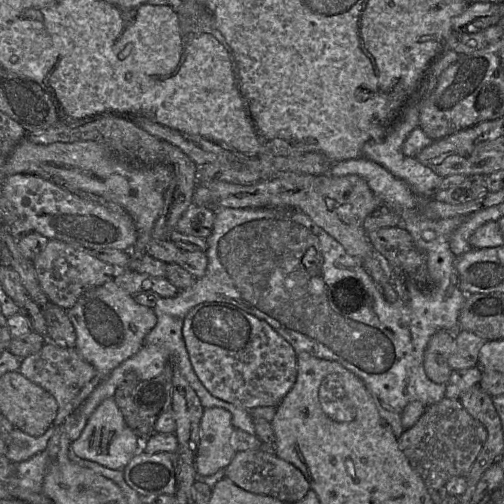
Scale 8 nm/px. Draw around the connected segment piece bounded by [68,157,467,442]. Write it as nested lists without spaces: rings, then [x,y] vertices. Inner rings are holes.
[[[365,157],[337,162],[329,173],[337,177],[357,175],[363,178],[385,206],[400,211],[402,216],[400,226],[411,234],[416,248],[426,258],[430,286],[419,288],[415,282],[408,278],[409,300],[402,302],[398,297],[395,303],[389,303],[360,261],[348,254],[335,238],[315,224],[305,213],[291,208],[274,207],[217,208],[212,233],[206,238],[208,248],[205,253],[208,258],[208,265],[204,276],[196,279],[189,288],[179,290],[173,297],[159,298],[152,308],[157,317],[156,325],[145,335],[141,349],[103,378],[84,403],[76,409],[75,422],[68,432],[70,442],[79,438],[89,417],[98,405],[105,399],[113,397],[128,372],[136,373],[141,381],[145,381],[161,375],[169,362],[178,367],[197,394],[204,409],[217,407],[228,410],[232,415],[232,423],[235,428],[255,435],[253,418],[249,412],[214,397],[193,369],[182,330],[184,319],[190,310],[204,302],[222,302],[235,305],[266,321],[292,345],[297,354],[306,352],[320,359],[335,361],[353,372],[365,384],[380,416],[391,427],[396,438],[399,438],[405,431],[402,426],[402,412],[407,404],[420,401],[428,407],[446,398],[446,384],[434,383],[425,373],[424,353],[430,339],[437,331],[446,330],[454,334],[459,331],[459,313],[467,294],[459,286],[459,277],[455,266],[456,256],[450,249],[450,238],[467,216],[440,220],[423,217],[417,208],[423,198],[429,197],[418,197],[404,181],[396,178],[380,164]]]

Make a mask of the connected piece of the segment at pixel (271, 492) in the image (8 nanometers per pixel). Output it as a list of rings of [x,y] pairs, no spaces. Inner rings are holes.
[[[264,449],[238,451],[224,469],[225,478],[251,493],[274,497],[285,503],[302,500],[310,485],[303,473],[289,462],[279,458],[274,451]]]

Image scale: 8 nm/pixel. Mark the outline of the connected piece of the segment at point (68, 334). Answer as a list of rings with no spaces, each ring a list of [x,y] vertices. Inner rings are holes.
[[[51,301],[41,308],[48,327],[45,337],[58,346],[75,348],[76,334],[67,310]]]

